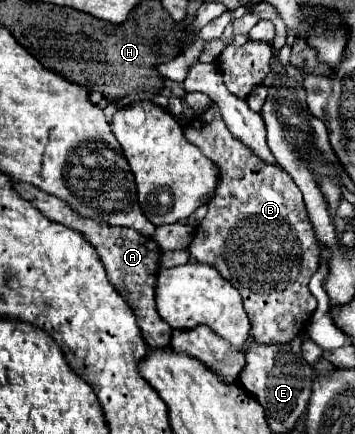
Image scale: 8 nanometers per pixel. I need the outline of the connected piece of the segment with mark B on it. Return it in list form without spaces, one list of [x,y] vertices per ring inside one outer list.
[[[211,105],[199,119],[193,119],[185,127],[185,139],[199,147],[205,157],[219,167],[219,187],[215,191],[215,199],[209,203],[209,211],[199,225],[203,233],[193,235],[193,241],[187,249],[189,255],[199,263],[213,265],[241,293],[251,321],[247,343],[289,343],[297,335],[305,333],[317,307],[317,299],[311,295],[307,285],[311,275],[319,269],[319,247],[299,187],[281,167],[263,163],[249,147],[237,141],[225,127],[217,105]]]

